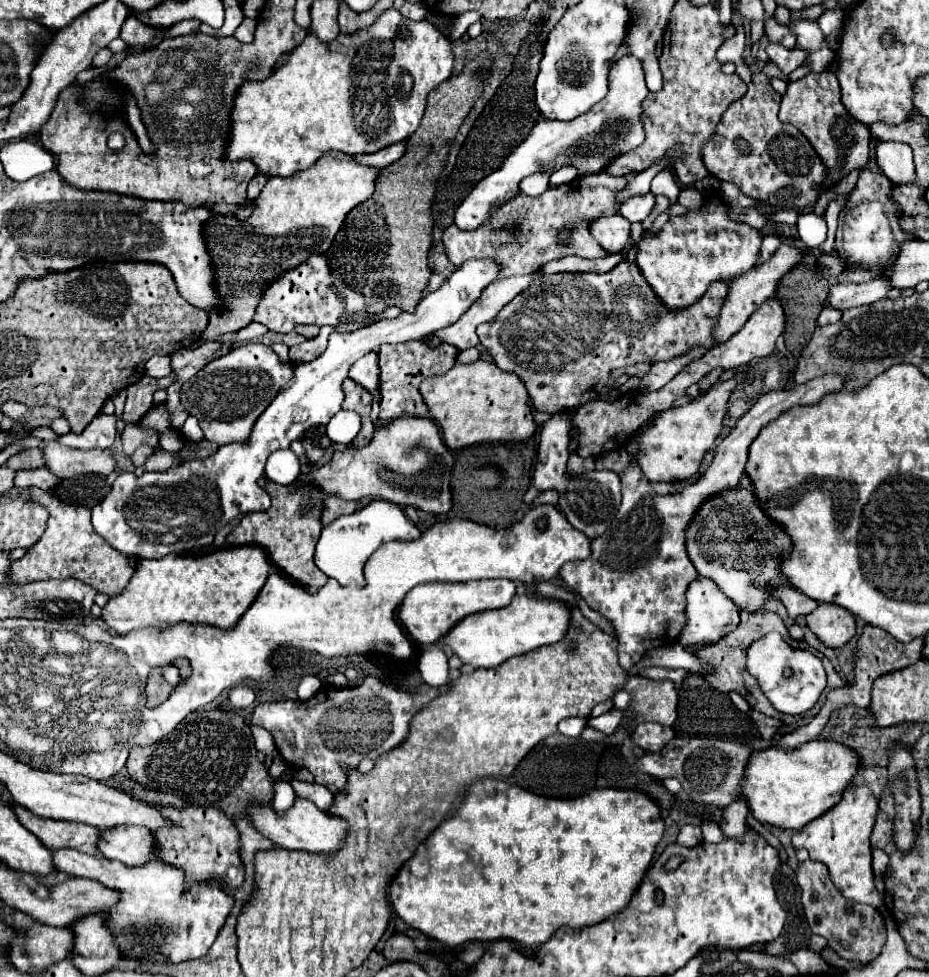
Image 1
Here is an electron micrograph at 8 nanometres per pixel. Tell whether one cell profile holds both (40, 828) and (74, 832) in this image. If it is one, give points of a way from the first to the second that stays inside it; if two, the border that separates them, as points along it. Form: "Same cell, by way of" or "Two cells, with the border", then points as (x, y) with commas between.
Same cell, by way of (58, 827)

